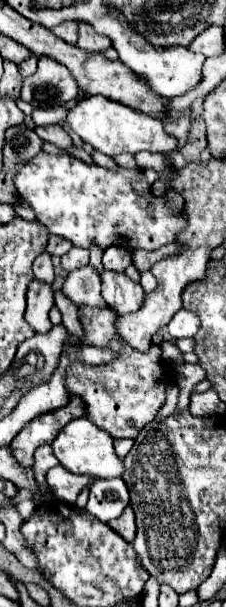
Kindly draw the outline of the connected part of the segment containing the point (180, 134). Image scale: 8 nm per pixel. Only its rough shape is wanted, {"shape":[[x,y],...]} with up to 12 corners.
{"shape":[[190,107],[164,127],[178,139],[178,150],[190,131]]}

